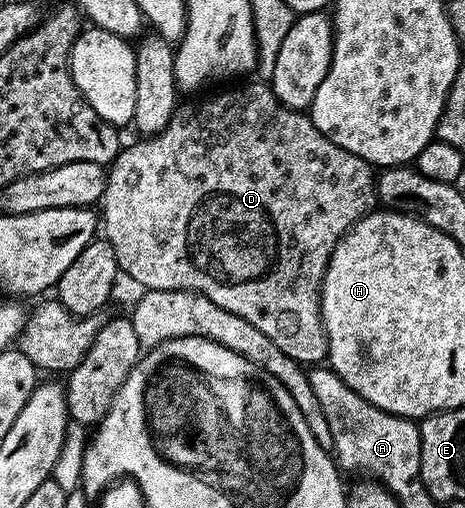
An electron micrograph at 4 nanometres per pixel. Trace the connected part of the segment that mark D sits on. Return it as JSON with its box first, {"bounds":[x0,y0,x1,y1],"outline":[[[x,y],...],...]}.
{"bounds":[102,82,378,365],"outline":[[[255,82],[249,87],[224,91],[193,107],[177,106],[166,129],[151,137],[141,138],[141,143],[132,143],[129,147],[127,144],[108,171],[102,200],[102,235],[114,249],[121,272],[125,276],[128,274],[134,282],[141,283],[141,288],[150,291],[196,291],[199,295],[210,297],[214,305],[222,305],[222,309],[242,317],[242,321],[250,321],[258,333],[266,333],[266,337],[270,337],[270,341],[274,341],[286,357],[301,365],[320,365],[328,358],[328,338],[320,312],[320,286],[340,238],[377,206],[378,175],[371,163],[334,145],[334,141],[326,138],[304,111],[282,105],[267,82]]]}

